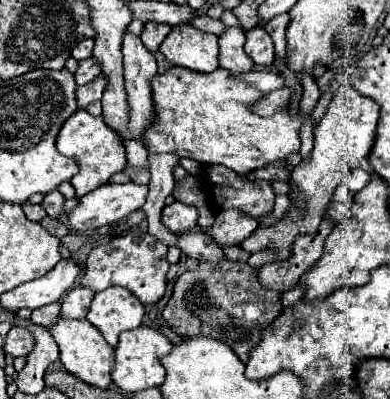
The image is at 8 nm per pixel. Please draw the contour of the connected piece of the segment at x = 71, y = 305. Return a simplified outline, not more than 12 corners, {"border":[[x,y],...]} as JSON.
{"border":[[72,288],[62,298],[62,318],[84,320],[92,304],[90,288]]}

